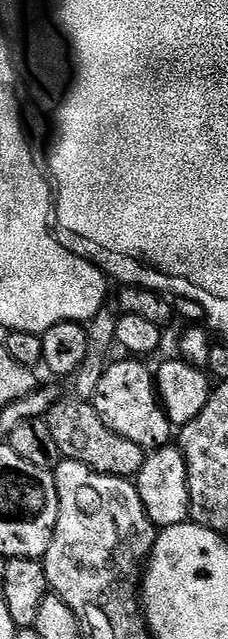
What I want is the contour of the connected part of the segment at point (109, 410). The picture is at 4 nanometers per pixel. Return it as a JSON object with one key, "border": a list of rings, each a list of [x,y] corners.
{"border":[[[125,358],[112,364],[96,380],[96,389],[90,395],[90,403],[97,414],[106,422],[114,434],[138,442],[145,450],[169,447],[174,436],[174,425],[168,421],[168,414],[160,397],[156,395],[153,369],[147,368],[140,358]]]}

